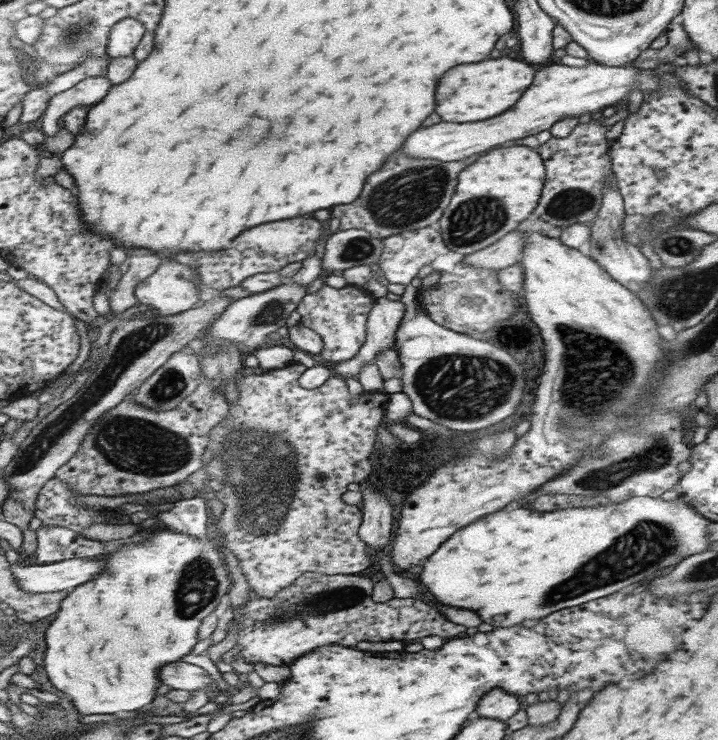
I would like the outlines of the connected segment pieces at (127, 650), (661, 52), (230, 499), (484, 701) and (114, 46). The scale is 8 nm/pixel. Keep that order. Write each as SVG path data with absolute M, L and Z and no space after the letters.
M153 528L143 535L143 542L125 544L123 548L101 556L109 568L105 568L96 580L71 591L45 634L49 643L44 664L48 678L59 691L72 698L72 704L81 716L117 715L118 712L132 715L134 711L148 708L157 698L157 688L163 684L161 668L179 662L193 652L200 640L204 618L217 610L225 594L230 594L230 573L215 542L169 528Z
M669 24L664 31L667 36L667 43L660 49L653 49L655 52L647 52L649 49L641 51L637 55L637 60L632 60L635 66L641 70L645 68L655 68L657 64L675 64L675 66L695 66L699 64L699 49L687 37L687 33L679 24Z
M294 362L285 368L268 370L267 373L239 377L236 382L239 390L238 399L230 404L229 416L225 418L225 421L213 428L212 445L209 446L209 449L212 450L215 458L213 458L208 466L203 468L205 471L203 484L197 484L197 491L186 480L177 484L177 487L184 492L183 499L191 499L199 496L205 498L207 501L211 500L211 502L213 500L217 500L217 502L221 501L225 505L221 519L215 520L215 524L220 523L220 528L227 533L227 544L224 546L229 547L231 551L235 551L235 554L239 557L239 561L241 561L241 567L247 576L247 581L251 584L252 590L258 596L263 596L263 598L275 598L285 588L289 588L295 584L307 572L319 572L329 576L335 576L337 574L357 575L359 572L367 570L373 564L373 561L375 561L370 546L365 543L360 535L360 526L364 523L364 513L359 508L359 504L356 506L345 504L343 502L343 494L352 487L355 487L355 482L360 483L364 481L373 472L373 452L377 452L378 444L377 428L379 428L381 420L387 416L390 394L385 392L367 392L359 396L357 400L351 399L347 382L341 376L333 376L323 386L315 388L315 390L309 390L303 388L300 383L301 375L307 369L305 364Z
M494 689L481 698L475 716L507 722L523 707L524 703L518 696L513 696L505 690Z
M135 18L121 20L111 31L108 55L114 59L135 54L147 31L145 25Z

